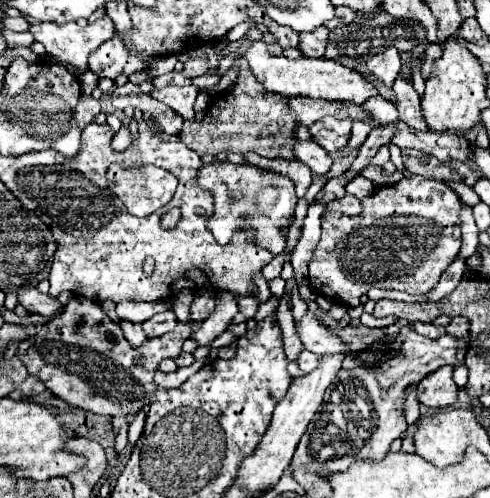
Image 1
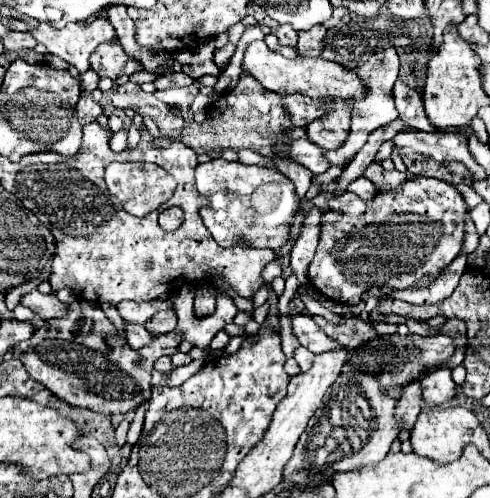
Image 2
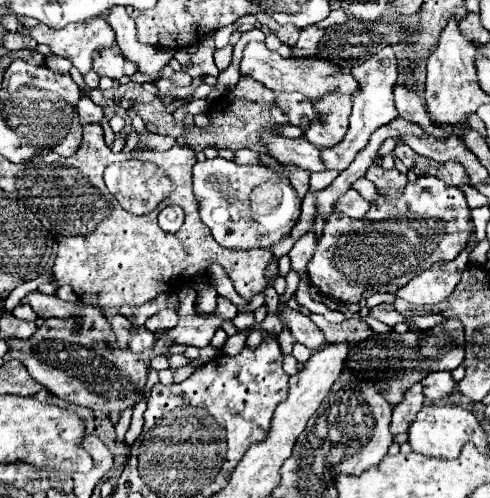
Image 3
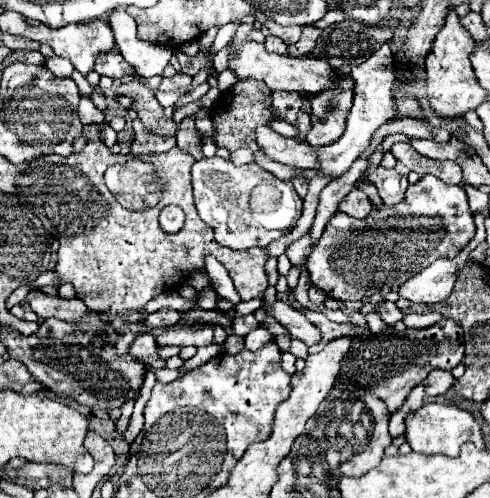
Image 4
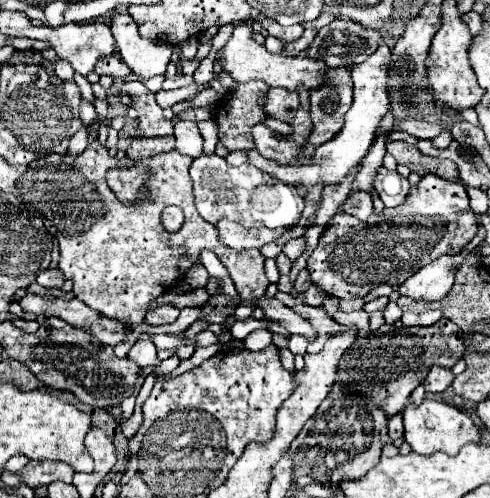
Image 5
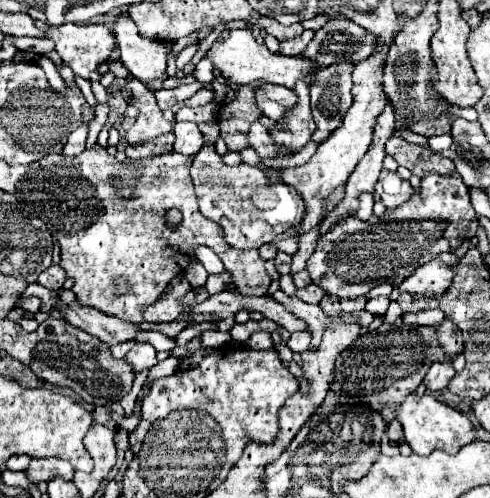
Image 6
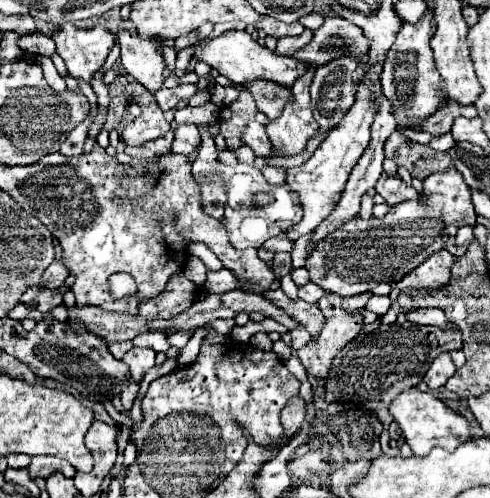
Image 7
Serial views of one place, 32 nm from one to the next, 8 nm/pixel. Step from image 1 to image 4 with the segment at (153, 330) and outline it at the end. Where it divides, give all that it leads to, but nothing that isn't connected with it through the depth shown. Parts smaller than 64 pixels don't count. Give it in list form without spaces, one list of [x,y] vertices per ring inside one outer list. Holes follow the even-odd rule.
[[[156,310],[156,312],[146,316],[146,326],[150,326],[150,328],[172,326],[178,322],[178,318],[180,318],[178,310]]]

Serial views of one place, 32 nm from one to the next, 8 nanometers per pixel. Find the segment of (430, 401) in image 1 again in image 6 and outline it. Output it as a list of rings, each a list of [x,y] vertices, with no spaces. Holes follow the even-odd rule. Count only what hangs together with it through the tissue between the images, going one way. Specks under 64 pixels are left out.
[[[446,358],[446,360],[440,360],[440,362],[434,362],[428,370],[428,374],[424,376],[424,384],[428,386],[428,390],[442,390],[448,386],[450,378],[456,374],[452,362]]]

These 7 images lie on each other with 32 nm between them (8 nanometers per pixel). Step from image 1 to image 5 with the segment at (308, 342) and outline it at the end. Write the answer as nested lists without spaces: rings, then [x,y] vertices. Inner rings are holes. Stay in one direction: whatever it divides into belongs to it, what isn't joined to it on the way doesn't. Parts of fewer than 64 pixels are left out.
[[[262,296],[262,298],[254,300],[254,302],[256,302],[256,308],[260,308],[268,320],[278,322],[290,334],[302,334],[308,340],[316,338],[316,332],[312,330],[312,326],[304,318],[300,318],[296,312],[292,312],[288,306],[284,306],[280,300],[276,300],[276,298],[270,300],[270,298]]]

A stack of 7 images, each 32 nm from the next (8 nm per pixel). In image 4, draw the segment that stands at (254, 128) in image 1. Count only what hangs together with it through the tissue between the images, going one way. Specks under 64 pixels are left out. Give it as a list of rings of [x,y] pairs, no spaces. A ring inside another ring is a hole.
[[[246,80],[246,82],[236,82],[232,90],[228,90],[226,94],[222,94],[214,106],[210,108],[212,114],[212,122],[216,128],[216,144],[224,146],[228,150],[238,150],[238,148],[250,148],[250,150],[258,150],[256,140],[254,140],[254,128],[260,124],[268,124],[268,120],[276,118],[268,106],[270,102],[262,102],[262,94],[270,96],[270,90],[266,88],[266,84],[260,84],[256,80]]]

